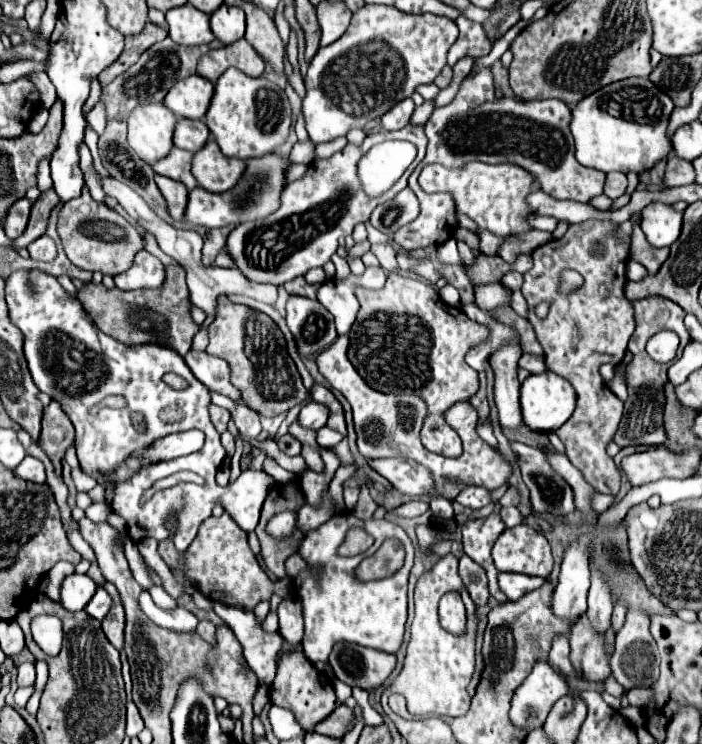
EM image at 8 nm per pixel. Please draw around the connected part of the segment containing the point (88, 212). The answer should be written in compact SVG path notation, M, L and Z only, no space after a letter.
M82 189L82 195L70 199L62 205L58 213L58 235L64 245L66 257L86 271L102 271L104 275L118 275L132 265L132 259L138 251L144 249L142 235L114 209L108 209L104 203L98 203L90 197L88 189Z

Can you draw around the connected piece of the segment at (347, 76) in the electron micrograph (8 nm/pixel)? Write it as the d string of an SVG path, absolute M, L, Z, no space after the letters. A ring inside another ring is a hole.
M366 5L360 11L356 11L352 15L348 31L332 45L318 49L304 77L308 93L306 99L302 101L302 111L310 139L318 145L334 137L346 135L354 127L362 129L368 121L382 117L396 103L410 97L418 85L432 83L434 77L446 65L446 53L456 39L458 39L456 23L452 19L438 17L432 13L408 15L384 5Z

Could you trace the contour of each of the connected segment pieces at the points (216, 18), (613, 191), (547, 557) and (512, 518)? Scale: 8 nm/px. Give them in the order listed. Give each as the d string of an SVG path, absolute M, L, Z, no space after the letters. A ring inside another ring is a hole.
M224 3L210 15L210 27L216 39L220 39L224 45L230 45L236 39L244 37L246 15L238 5Z
M608 173L603 193L610 199L615 200L625 194L626 185L628 185L628 181L626 181L624 173Z
M528 525L504 529L492 547L492 559L500 571L538 575L542 579L548 579L554 567L546 537Z
M502 507L500 509L500 515L502 515L502 521L506 523L506 527L516 527L522 523L522 513L518 511L518 507Z

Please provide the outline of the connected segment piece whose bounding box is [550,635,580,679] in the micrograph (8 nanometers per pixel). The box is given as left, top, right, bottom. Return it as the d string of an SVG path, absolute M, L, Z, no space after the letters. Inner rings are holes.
M556 635L552 639L552 649L550 649L550 663L558 669L562 669L562 675L564 677L574 677L574 679L580 679L576 673L574 673L574 667L572 663L568 661L568 655L570 655L570 647L568 647L568 637L566 635Z

